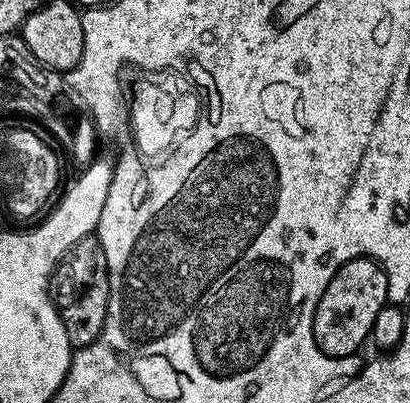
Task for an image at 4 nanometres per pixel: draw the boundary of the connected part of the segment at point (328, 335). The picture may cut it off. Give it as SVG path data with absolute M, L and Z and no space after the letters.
M357 257L339 266L336 275L324 287L314 316L314 338L322 353L349 358L373 334L376 315L388 303L388 279L382 266L369 257Z

